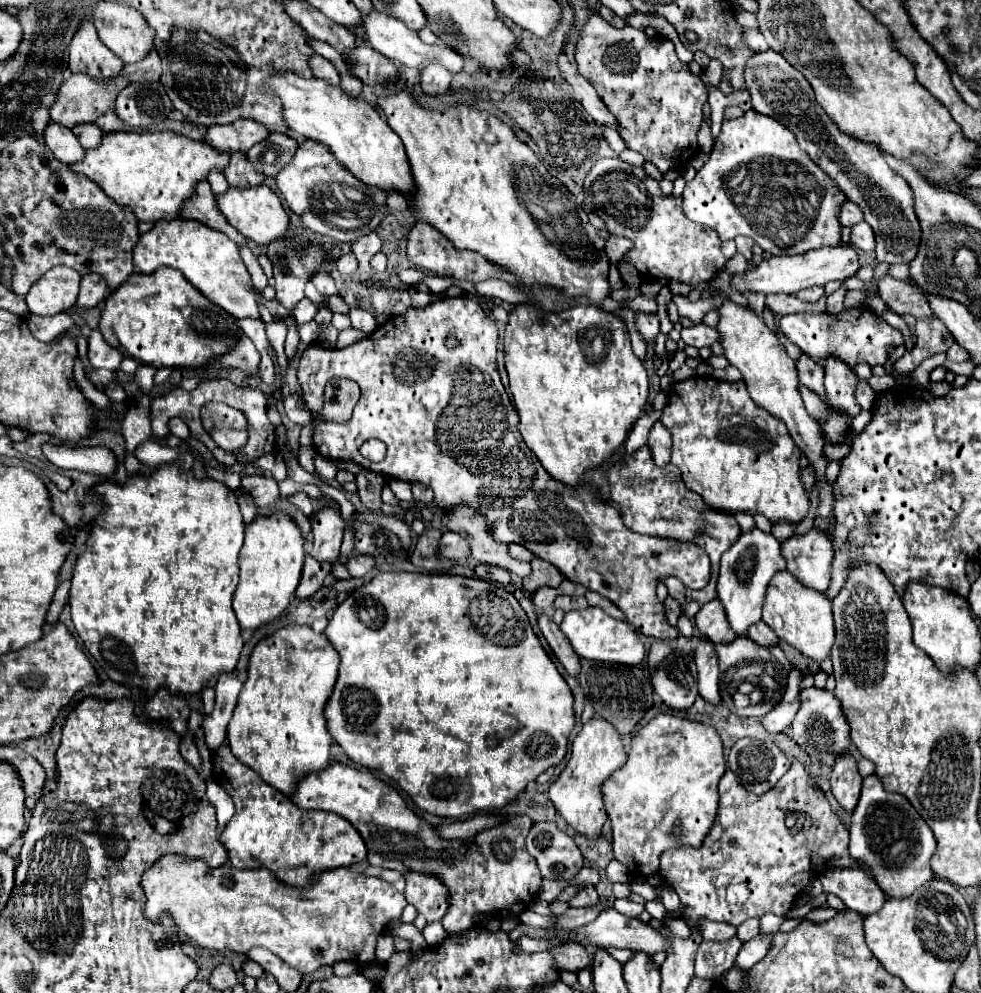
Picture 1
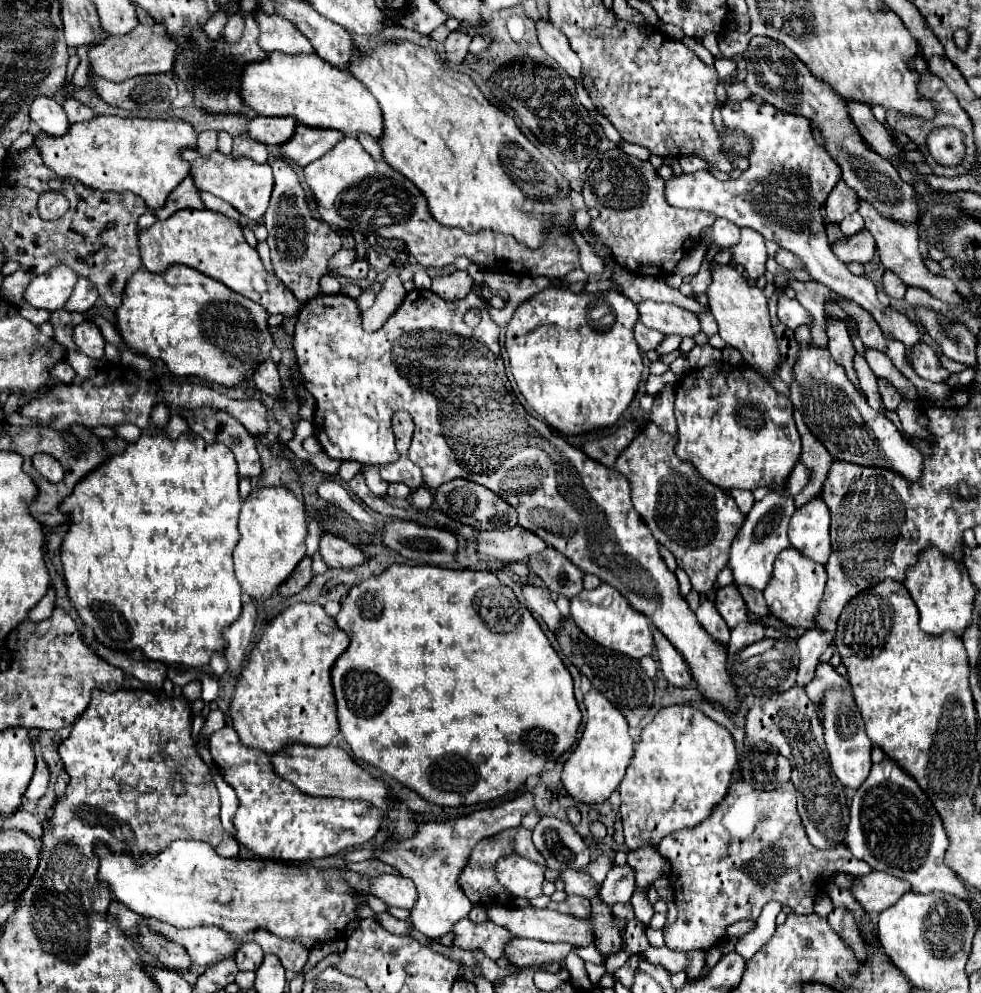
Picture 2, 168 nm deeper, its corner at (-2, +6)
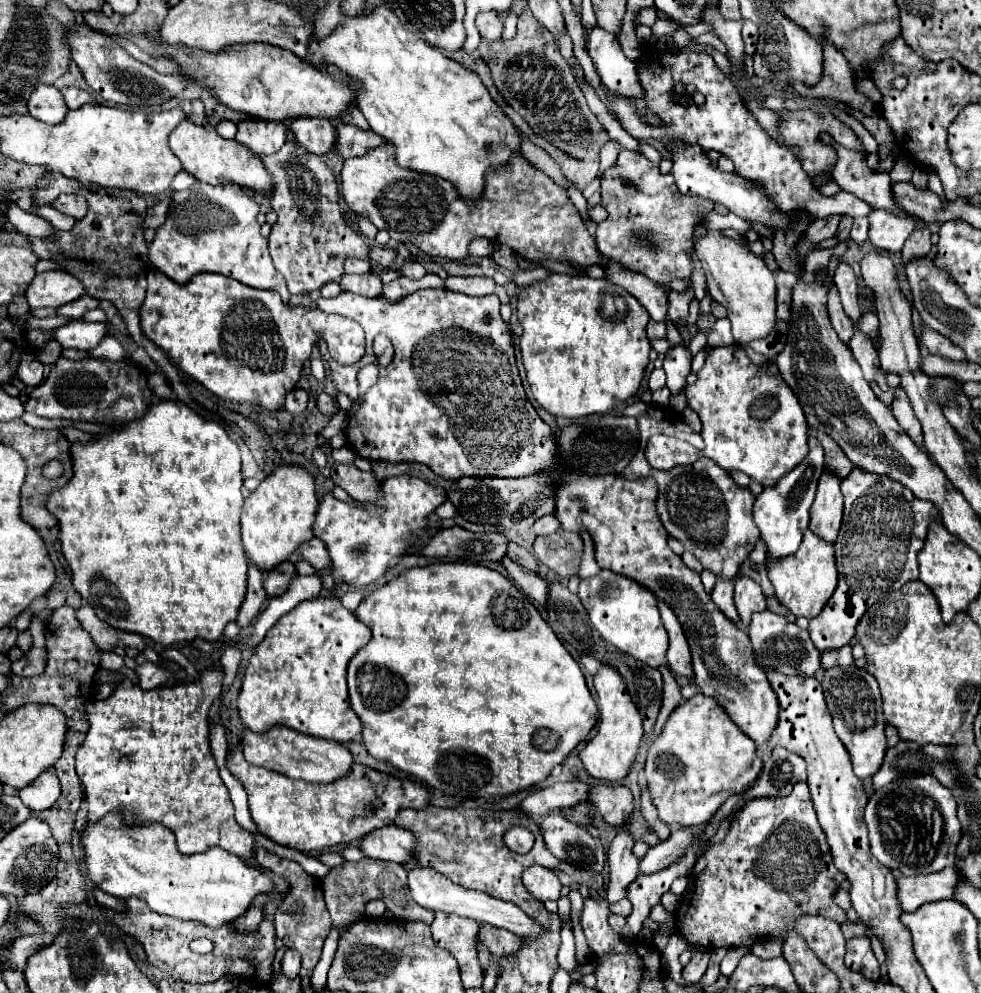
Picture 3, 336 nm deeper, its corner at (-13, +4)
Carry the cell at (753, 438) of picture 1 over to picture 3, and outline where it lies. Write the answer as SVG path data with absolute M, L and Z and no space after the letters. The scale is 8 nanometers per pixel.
M740 345L730 347L714 347L706 355L704 367L698 371L698 379L694 385L686 387L688 407L694 409L702 421L702 439L704 449L700 451L704 457L710 457L726 471L744 471L750 479L766 485L776 483L780 477L790 473L808 453L808 423L796 395L778 373L776 363L754 365L746 351Z

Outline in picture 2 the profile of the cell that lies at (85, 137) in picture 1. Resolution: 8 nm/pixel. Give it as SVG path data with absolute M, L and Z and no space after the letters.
M71 97L63 103L63 109L65 109L65 113L67 113L69 123L81 123L81 121L87 121L87 119L95 117L95 113L93 113L87 105L83 105L81 101L71 99Z

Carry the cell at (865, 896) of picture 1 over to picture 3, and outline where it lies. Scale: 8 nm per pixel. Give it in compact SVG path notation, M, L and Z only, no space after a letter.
M954 867L916 875L916 877L900 877L898 879L898 897L904 911L916 911L924 903L954 899L956 885L964 881L964 875Z

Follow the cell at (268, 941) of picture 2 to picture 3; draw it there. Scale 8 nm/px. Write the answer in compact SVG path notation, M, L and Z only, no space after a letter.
M258 847L256 849L256 861L272 871L274 875L282 875L282 879L288 883L290 891L288 895L284 897L284 901L280 903L280 907L276 909L274 913L274 925L276 925L276 937L284 941L284 945L288 949L296 949L302 953L302 967L306 969L314 969L314 965L318 963L320 959L320 953L322 953L322 945L324 945L324 939L328 937L330 933L330 913L326 909L326 903L324 903L324 893L322 893L322 883L318 877L314 875L308 875L296 861L290 861L290 859L282 859L278 857L276 853L270 853L268 849L264 847Z

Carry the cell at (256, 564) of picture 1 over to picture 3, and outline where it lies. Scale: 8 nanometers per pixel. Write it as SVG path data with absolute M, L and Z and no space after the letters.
M278 465L246 499L242 509L242 541L248 559L252 559L258 567L264 571L270 571L278 563L286 561L288 555L292 555L302 541L310 541L314 537L312 533L312 521L318 509L318 499L314 491L314 477L300 465Z

